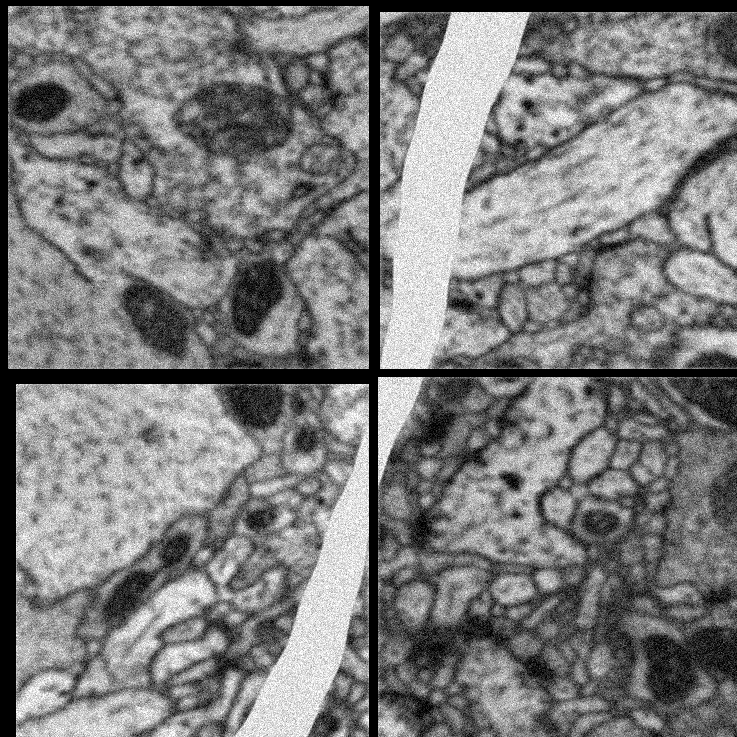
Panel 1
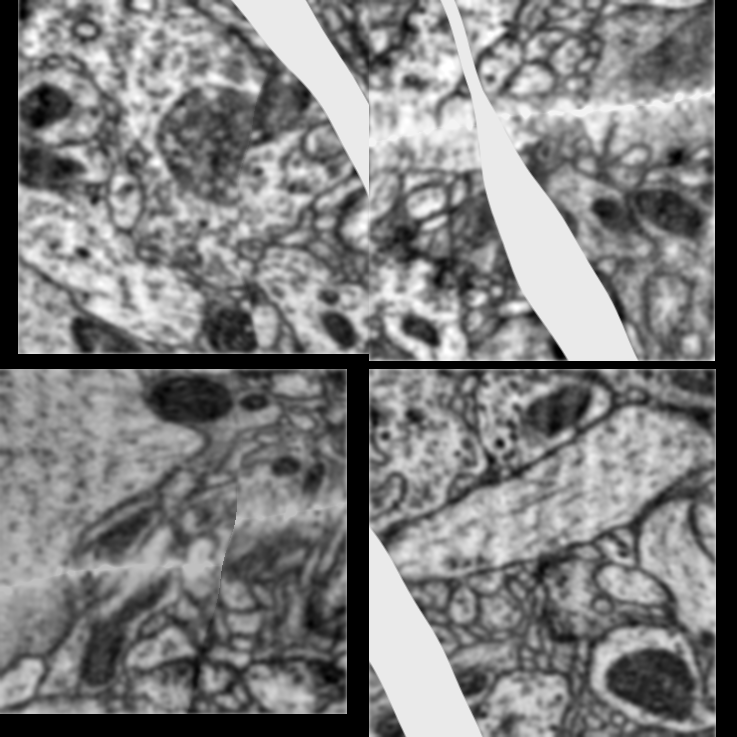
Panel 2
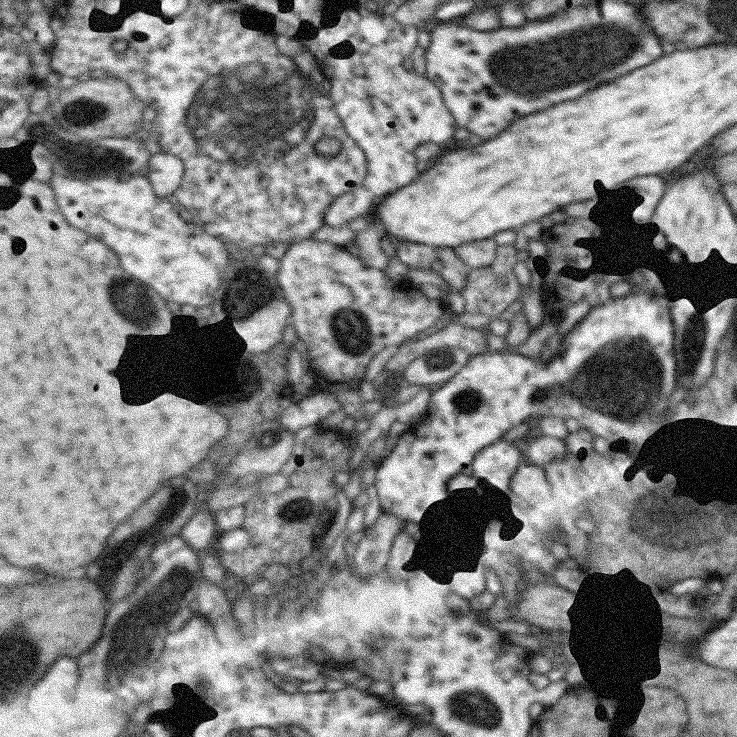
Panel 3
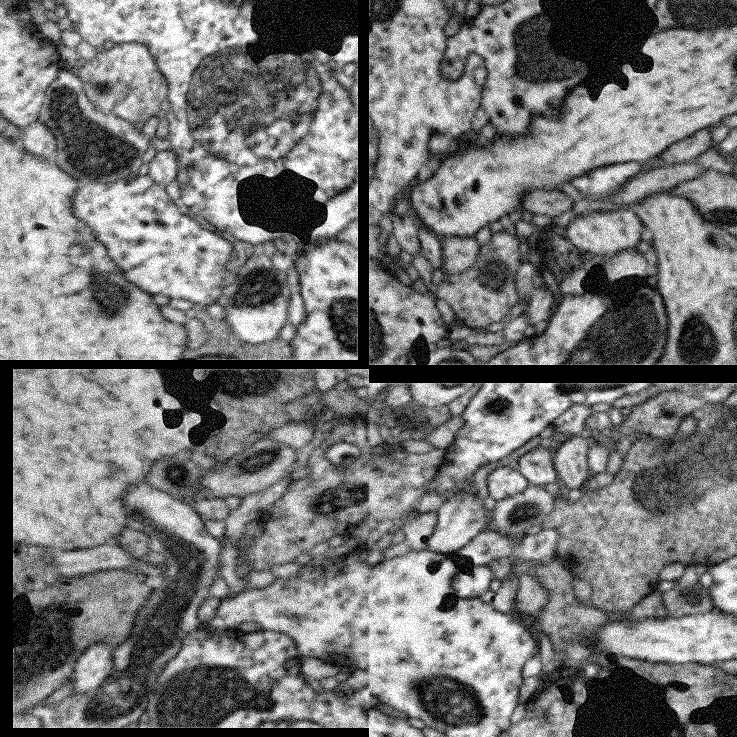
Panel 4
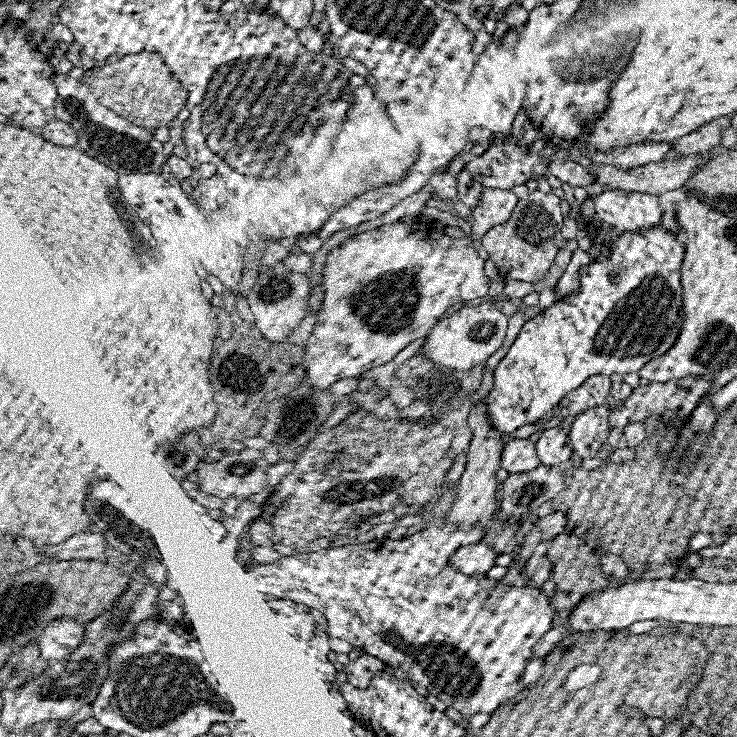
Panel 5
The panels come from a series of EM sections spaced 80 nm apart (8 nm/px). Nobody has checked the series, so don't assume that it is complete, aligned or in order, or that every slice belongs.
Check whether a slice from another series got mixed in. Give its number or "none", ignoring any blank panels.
none

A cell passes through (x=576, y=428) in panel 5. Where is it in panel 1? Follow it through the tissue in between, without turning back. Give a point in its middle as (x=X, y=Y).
(x=611, y=485)

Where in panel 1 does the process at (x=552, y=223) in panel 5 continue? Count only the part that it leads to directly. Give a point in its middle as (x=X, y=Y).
(x=546, y=304)

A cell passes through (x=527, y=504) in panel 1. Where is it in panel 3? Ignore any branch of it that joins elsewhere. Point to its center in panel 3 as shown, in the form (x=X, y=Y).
(x=618, y=369)

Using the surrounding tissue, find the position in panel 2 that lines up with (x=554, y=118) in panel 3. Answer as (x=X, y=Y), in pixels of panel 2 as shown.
(x=555, y=465)

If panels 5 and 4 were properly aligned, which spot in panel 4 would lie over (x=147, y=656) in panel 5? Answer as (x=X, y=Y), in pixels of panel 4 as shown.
(x=184, y=667)

